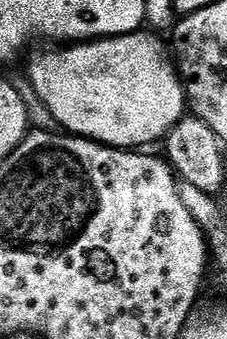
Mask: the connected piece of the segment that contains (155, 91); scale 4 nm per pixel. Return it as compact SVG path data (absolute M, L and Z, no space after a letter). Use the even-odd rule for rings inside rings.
M141 30L139 32L133 32L130 36L109 36L107 38L101 38L99 40L93 40L91 42L76 42L73 43L71 46L65 47L68 48L65 50L64 53L61 54L58 49L59 47L56 46L48 46L48 49L45 50L45 52L36 52L32 56L32 61L28 64L28 80L30 83L32 83L32 88L34 91L36 91L36 96L38 99L41 100L42 103L45 104L46 107L48 107L48 112L50 115L53 116L54 119L57 120L59 127L63 129L63 131L69 133L69 134L75 134L77 136L87 136L89 140L97 141L101 144L107 144L110 148L123 148L125 150L140 150L143 149L145 146L144 144L152 144L157 140L157 142L163 141L165 139L166 134L171 130L176 123L178 123L180 120L184 119L186 115L186 97L184 94L184 85L182 83L182 77L178 71L177 65L174 63L173 57L170 55L169 49L166 47L164 49L164 44L162 41L159 40L156 36L147 36L147 31Z

